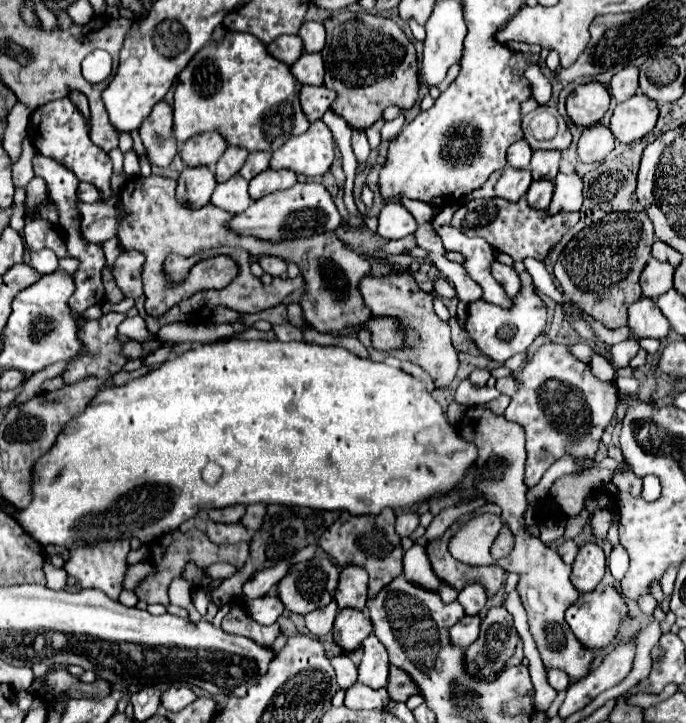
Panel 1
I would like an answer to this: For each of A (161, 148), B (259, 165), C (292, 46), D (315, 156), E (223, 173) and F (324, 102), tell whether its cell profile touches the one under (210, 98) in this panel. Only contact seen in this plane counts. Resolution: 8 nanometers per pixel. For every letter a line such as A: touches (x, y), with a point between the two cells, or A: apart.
A: touches (172, 126)
B: touches (261, 150)
C: touches (276, 57)
D: touches (291, 137)
E: touches (240, 147)
F: touches (300, 105)

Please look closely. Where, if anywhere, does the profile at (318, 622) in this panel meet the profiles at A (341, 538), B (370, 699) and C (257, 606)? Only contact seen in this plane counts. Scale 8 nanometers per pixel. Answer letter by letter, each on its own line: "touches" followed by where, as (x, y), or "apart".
A: apart
B: apart
C: apart

